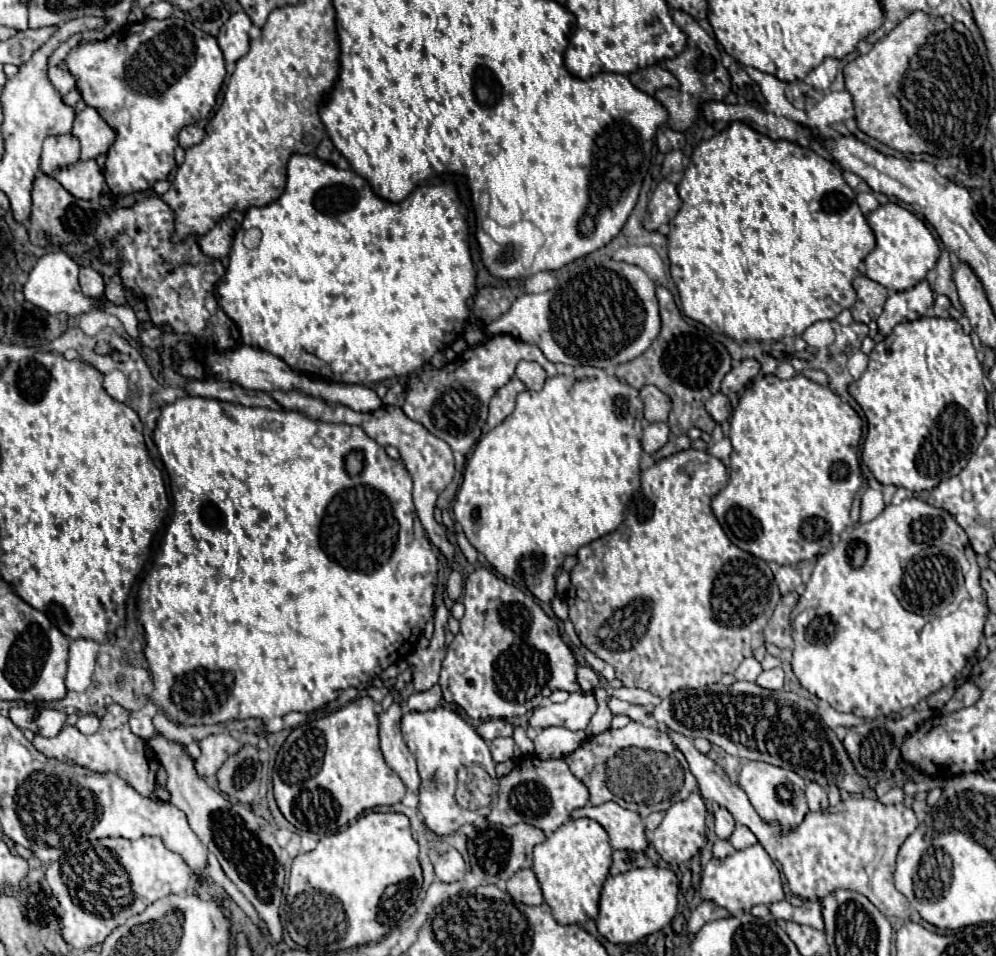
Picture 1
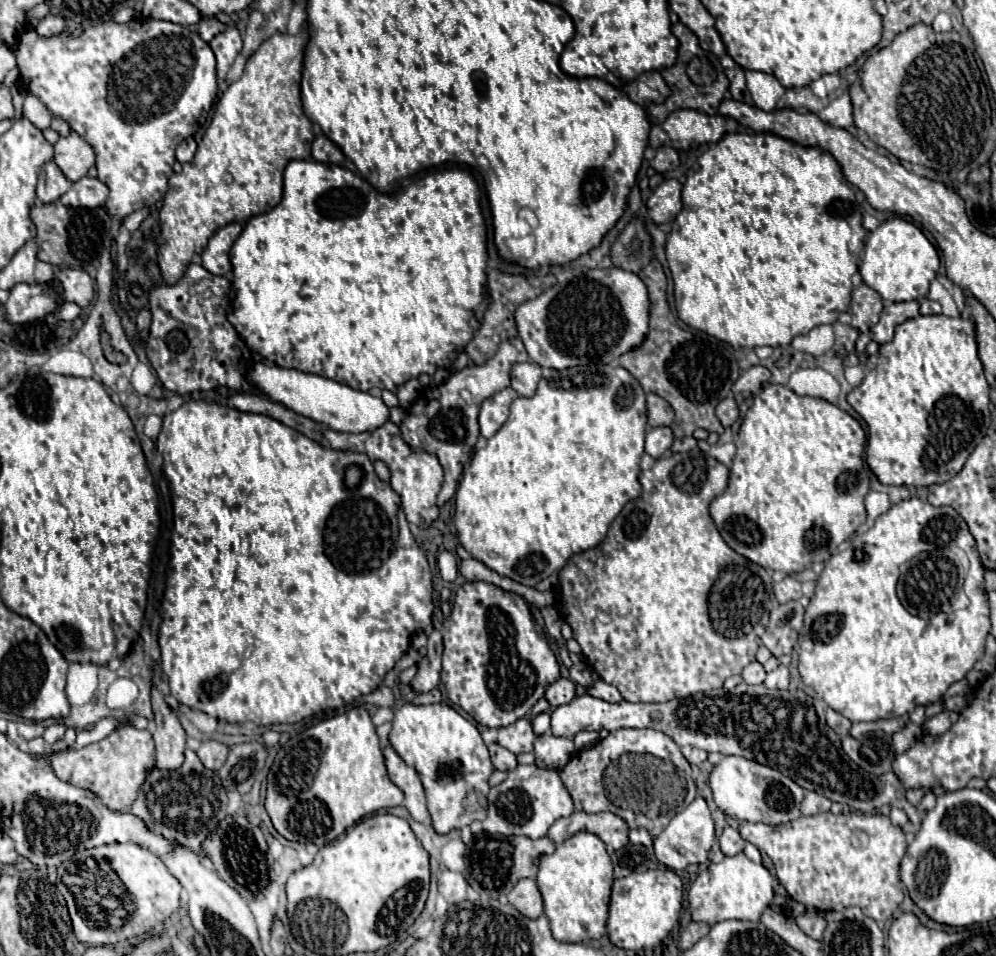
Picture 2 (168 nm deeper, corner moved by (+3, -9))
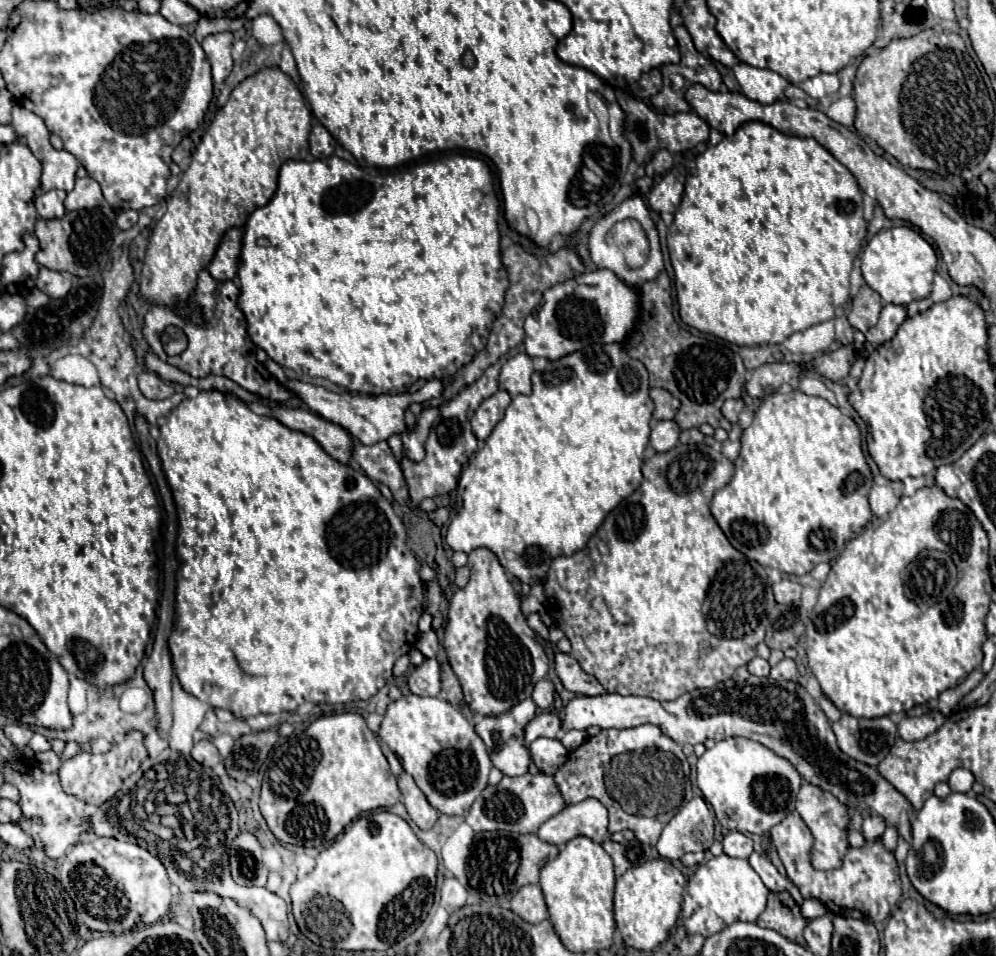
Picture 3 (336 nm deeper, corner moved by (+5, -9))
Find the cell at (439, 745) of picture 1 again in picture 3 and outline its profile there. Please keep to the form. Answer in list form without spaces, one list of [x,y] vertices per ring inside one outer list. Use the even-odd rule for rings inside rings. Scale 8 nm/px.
[[[404,695],[392,701],[384,713],[378,739],[398,755],[406,773],[414,777],[430,805],[440,813],[466,815],[486,787],[492,763],[484,741],[466,717],[444,699]]]

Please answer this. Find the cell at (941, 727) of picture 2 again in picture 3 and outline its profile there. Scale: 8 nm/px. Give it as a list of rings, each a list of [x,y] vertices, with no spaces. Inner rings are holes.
[[[932,711],[932,713],[920,715],[920,717],[904,715],[898,721],[898,733],[904,741],[918,741],[918,739],[924,739],[930,733],[934,733],[944,721],[946,721],[946,717],[940,711]]]

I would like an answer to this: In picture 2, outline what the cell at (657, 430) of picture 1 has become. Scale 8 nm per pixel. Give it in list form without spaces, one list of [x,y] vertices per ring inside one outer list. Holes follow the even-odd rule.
[[[652,427],[648,433],[646,433],[646,453],[654,459],[660,459],[668,453],[670,445],[674,441],[674,435],[668,427]]]

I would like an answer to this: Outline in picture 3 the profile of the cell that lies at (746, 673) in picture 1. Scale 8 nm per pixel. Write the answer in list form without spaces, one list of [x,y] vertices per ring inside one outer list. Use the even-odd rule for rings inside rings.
[[[754,657],[750,663],[748,663],[748,671],[752,673],[752,675],[768,675],[770,673],[770,665],[768,665],[768,661],[766,659],[762,659],[762,657]]]

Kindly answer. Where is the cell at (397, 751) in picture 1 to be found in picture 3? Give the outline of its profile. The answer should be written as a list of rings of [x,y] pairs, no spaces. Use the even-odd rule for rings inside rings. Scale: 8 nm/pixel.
[[[404,773],[400,779],[398,779],[398,787],[402,791],[402,803],[406,805],[408,809],[408,815],[410,819],[422,829],[430,829],[436,821],[438,821],[438,811],[432,809],[432,805],[428,803],[428,799],[424,797],[424,793],[418,789],[418,785],[414,783],[414,779]]]

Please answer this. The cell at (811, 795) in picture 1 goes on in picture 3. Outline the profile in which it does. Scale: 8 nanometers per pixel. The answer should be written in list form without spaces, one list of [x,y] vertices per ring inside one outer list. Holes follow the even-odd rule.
[[[806,781],[800,787],[800,793],[796,797],[796,811],[800,813],[800,817],[804,819],[804,823],[808,825],[808,829],[812,831],[814,837],[814,845],[810,851],[810,863],[816,869],[828,871],[828,869],[836,869],[842,865],[844,853],[848,851],[850,843],[848,843],[848,827],[850,827],[850,815],[846,805],[842,805],[838,801],[838,797],[834,797],[828,791],[822,791],[816,785],[808,785]]]

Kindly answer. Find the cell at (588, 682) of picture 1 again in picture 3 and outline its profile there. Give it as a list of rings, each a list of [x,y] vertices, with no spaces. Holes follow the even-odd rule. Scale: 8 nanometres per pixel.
[[[548,679],[538,681],[538,683],[534,685],[532,699],[534,699],[534,703],[536,703],[542,711],[552,709],[552,703],[554,703],[554,685],[552,685]]]

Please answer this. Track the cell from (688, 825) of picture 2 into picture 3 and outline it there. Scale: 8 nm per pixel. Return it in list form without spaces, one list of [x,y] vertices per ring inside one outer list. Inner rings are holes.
[[[702,797],[686,803],[662,829],[656,849],[660,857],[678,861],[690,851],[706,851],[714,841],[714,817]]]

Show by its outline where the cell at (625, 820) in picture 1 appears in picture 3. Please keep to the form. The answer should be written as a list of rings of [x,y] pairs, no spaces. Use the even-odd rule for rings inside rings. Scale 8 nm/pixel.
[[[588,797],[576,805],[564,807],[560,813],[550,817],[540,825],[536,835],[542,841],[552,841],[552,845],[566,845],[570,839],[584,835],[596,843],[602,843],[608,827],[608,811],[600,801]]]

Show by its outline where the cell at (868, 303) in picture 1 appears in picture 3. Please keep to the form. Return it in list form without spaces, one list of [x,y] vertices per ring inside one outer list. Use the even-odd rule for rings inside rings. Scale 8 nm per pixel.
[[[864,285],[852,299],[852,311],[848,313],[848,321],[854,329],[866,333],[870,327],[876,325],[880,311],[882,311],[880,295],[872,291],[868,285]]]

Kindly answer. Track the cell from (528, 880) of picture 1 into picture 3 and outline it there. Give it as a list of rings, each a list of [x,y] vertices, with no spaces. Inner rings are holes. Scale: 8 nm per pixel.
[[[540,885],[522,887],[512,899],[512,911],[516,915],[520,915],[524,921],[532,923],[532,925],[542,923],[542,921],[546,921],[550,917]]]

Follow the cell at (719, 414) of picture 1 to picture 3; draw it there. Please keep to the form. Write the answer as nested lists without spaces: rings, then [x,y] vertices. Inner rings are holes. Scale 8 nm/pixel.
[[[728,399],[724,405],[722,405],[722,413],[724,413],[724,417],[730,421],[730,423],[736,423],[738,421],[738,413],[742,411],[746,407],[746,403],[744,403],[744,399]]]

